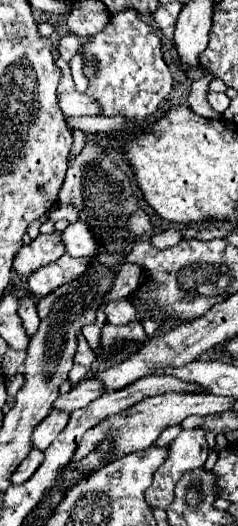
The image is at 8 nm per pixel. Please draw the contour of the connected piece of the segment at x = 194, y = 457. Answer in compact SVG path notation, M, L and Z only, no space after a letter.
M181 430L181 434L169 444L169 456L155 472L153 484L145 490L145 502L151 508L167 510L175 498L175 484L185 472L201 468L207 454L209 448L205 442L205 430Z

